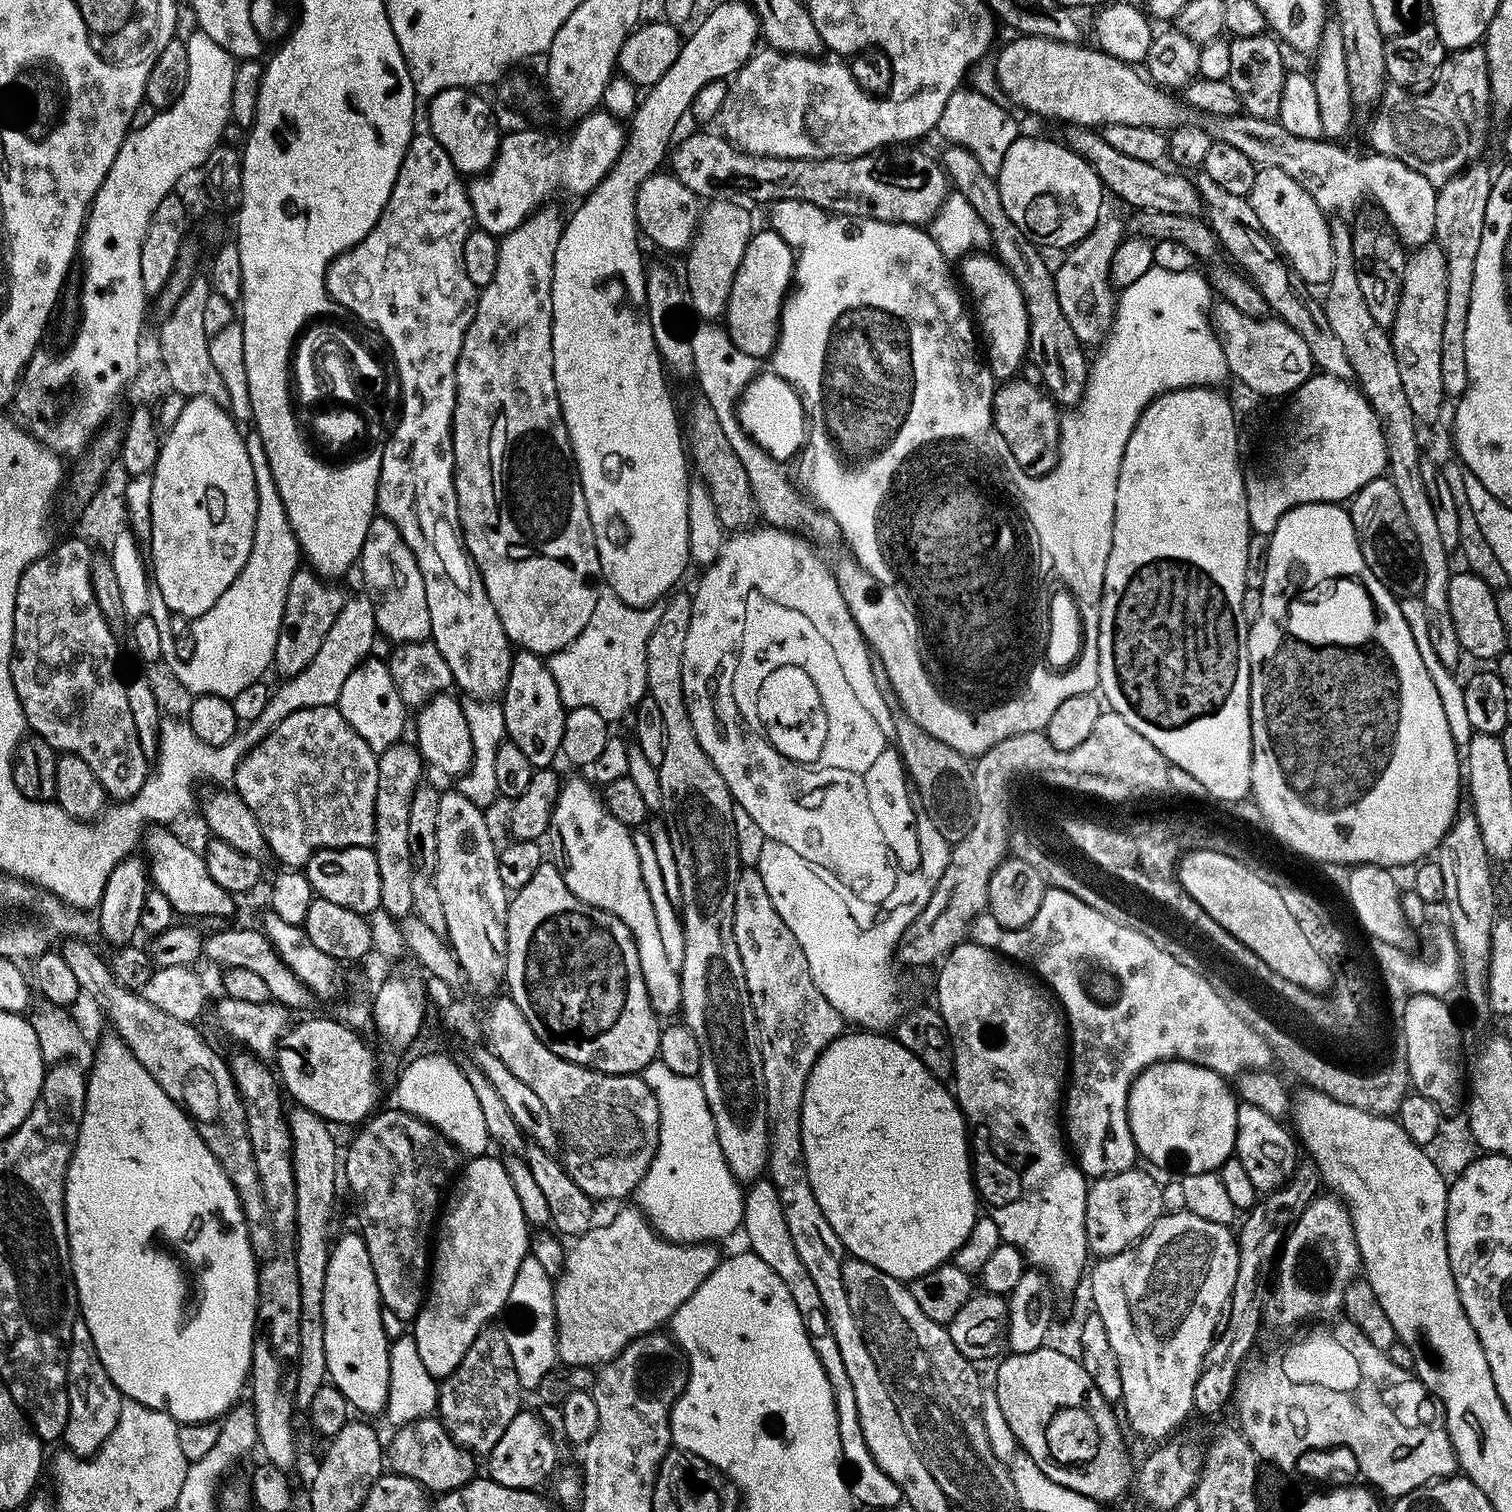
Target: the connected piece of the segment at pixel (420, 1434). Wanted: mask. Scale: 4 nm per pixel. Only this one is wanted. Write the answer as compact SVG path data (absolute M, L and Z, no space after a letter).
M436 1418L415 1420L413 1424L401 1424L395 1429L390 1444L390 1468L397 1476L414 1478L432 1494L443 1494L461 1488L473 1479L472 1461L469 1449L456 1444L443 1423Z

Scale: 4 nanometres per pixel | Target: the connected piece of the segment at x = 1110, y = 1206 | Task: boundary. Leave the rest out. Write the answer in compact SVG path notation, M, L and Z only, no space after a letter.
M1137 1170L1119 1172L1113 1176L1101 1176L1093 1179L1088 1185L1088 1197L1086 1198L1086 1238L1088 1239L1088 1251L1093 1257L1103 1258L1124 1252L1139 1241L1152 1229L1152 1224L1161 1216L1164 1210L1164 1189L1153 1178Z

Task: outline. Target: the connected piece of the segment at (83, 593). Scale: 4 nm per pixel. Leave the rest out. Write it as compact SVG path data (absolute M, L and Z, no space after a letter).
M75 538L76 540L64 540L53 543L44 555L37 560L33 560L28 565L28 569L21 574L18 582L18 594L14 602L14 638L12 639L12 681L14 682L14 690L18 694L18 702L24 711L24 723L35 735L41 736L50 747L54 748L57 753L63 754L69 752L78 758L82 758L82 762L86 762L86 766L90 766L90 770L94 770L94 774L98 778L98 782L102 782L105 793L109 797L112 796L116 802L123 802L134 798L141 790L150 773L150 762L143 756L142 748L139 745L140 732L135 729L134 717L131 714L130 705L127 701L127 690L125 681L116 673L116 640L112 637L112 632L108 629L110 620L104 616L103 611L98 606L98 601L94 596L94 590L91 588L91 566L94 557L94 548L87 540L83 538Z

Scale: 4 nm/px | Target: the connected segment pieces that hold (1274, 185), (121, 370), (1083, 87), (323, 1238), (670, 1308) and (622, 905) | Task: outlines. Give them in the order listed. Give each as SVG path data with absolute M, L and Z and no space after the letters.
M1261 167L1254 178L1250 199L1258 222L1262 222L1266 234L1276 243L1293 273L1308 284L1327 285L1334 270L1330 220L1314 198L1282 169Z
M199 30L193 32L193 36L186 40L186 59L190 62L190 70L182 94L170 107L157 111L148 126L129 131L114 158L114 166L110 166L102 186L98 186L96 197L92 199L78 247L79 255L82 258L84 255L85 272L84 281L80 284L80 325L76 328L76 337L60 358L46 346L41 346L28 360L13 396L13 409L16 408L20 414L32 416L38 410L46 420L53 417L58 426L70 416L86 418L86 434L93 439L106 422L104 420L118 394L123 393L136 375L136 340L145 325L146 285L142 278L142 242L146 238L146 230L152 224L152 215L154 210L158 210L158 202L162 202L162 198L175 189L172 187L187 172L195 168L197 171L203 166L210 150L221 143L224 127L229 124L232 115L232 91L238 60L218 46L210 35Z
M1017 35L1000 54L994 58L997 80L1004 94L1012 102L1037 112L1040 116L1053 116L1069 125L1107 126L1129 124L1159 130L1175 130L1189 123L1189 109L1175 95L1157 86L1151 79L1139 76L1137 69L1126 61L1119 61L1103 52L1099 47L1084 48L1083 43L1063 44L1057 40L1047 40L1041 36Z
M297 1107L296 1113L291 1113L290 1127L292 1129L292 1173L296 1179L296 1234L294 1259L298 1272L298 1294L302 1300L300 1315L300 1365L298 1365L298 1386L296 1399L299 1407L311 1409L312 1399L318 1390L326 1384L328 1367L326 1366L326 1326L324 1325L324 1291L326 1290L326 1266L330 1251L330 1236L328 1226L332 1222L332 1203L336 1200L336 1176L338 1180L338 1156L336 1160L336 1140L332 1137L333 1129L329 1121L315 1116L308 1108Z
M631 1207L622 1209L605 1228L592 1226L575 1241L573 1248L567 1249L564 1269L554 1280L556 1355L561 1365L584 1368L587 1364L603 1366L615 1360L631 1340L667 1325L678 1306L682 1306L722 1262L715 1243L674 1244L657 1233L639 1207Z
M587 780L563 781L560 796L556 799L556 807L552 809L551 827L560 835L560 844L564 847L564 864L562 871L566 886L582 902L595 908L601 908L614 918L618 918L630 930L638 950L638 962L642 966L642 978L646 982L646 994L650 998L650 1006L657 1017L672 1016L681 1011L682 986L677 968L670 966L670 958L666 954L662 933L658 930L658 918L654 915L654 906L650 902L650 894L646 890L646 882L642 878L642 868L638 858L638 850L634 846L634 835L628 827L614 814L609 812L601 793Z

